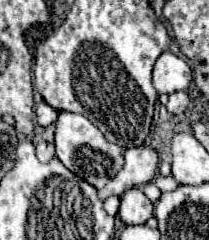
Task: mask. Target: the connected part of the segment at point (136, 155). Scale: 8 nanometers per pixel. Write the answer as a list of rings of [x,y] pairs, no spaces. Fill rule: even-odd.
[[[144,144],[134,146],[126,150],[124,158],[126,158],[126,164],[116,174],[116,178],[112,178],[102,190],[98,190],[100,200],[106,200],[108,196],[120,196],[124,190],[132,186],[144,186],[154,180],[158,170],[158,160],[160,160],[160,154],[156,148],[148,148]]]

